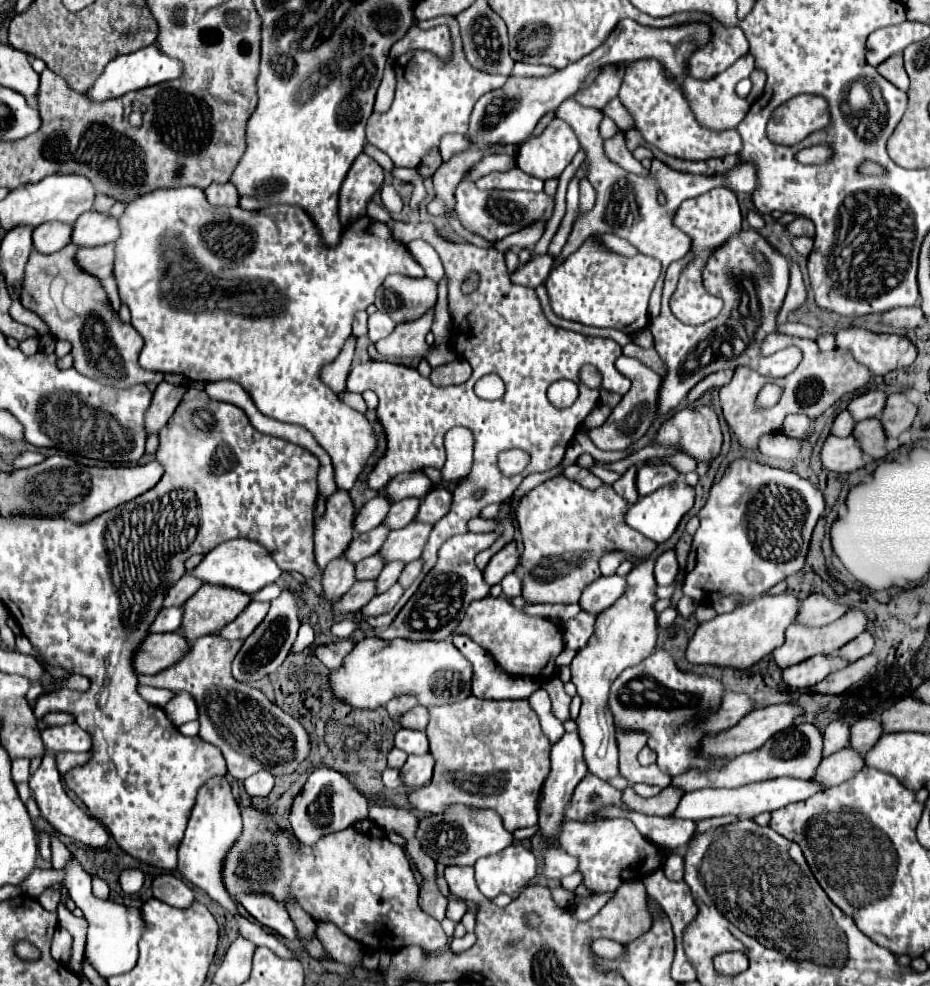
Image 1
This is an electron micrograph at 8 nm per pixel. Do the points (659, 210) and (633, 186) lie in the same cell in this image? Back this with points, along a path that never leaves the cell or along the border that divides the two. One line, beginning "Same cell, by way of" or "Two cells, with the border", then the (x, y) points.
Same cell, by way of (648, 197)

